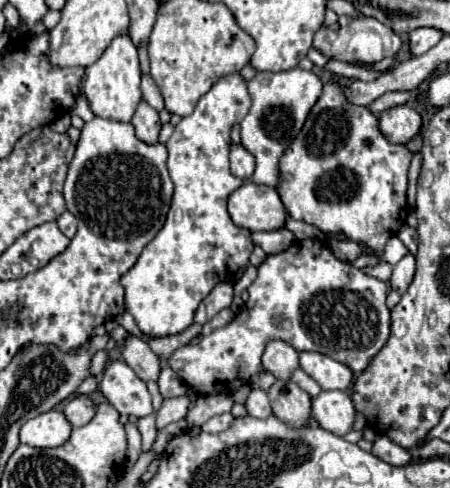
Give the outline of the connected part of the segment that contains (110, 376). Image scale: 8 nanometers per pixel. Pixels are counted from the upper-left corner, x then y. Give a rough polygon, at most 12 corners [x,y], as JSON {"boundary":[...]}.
{"boundary":[[126,362],[106,366],[100,390],[124,416],[154,412],[146,384]]}

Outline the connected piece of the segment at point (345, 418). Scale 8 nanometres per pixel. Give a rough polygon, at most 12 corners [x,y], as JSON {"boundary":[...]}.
{"boundary":[[320,392],[312,416],[324,430],[346,436],[356,408],[346,392]]}

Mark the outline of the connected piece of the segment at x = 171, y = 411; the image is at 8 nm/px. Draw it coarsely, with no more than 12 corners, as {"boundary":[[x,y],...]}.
{"boundary":[[164,398],[156,428],[178,422],[188,412],[188,398]]}

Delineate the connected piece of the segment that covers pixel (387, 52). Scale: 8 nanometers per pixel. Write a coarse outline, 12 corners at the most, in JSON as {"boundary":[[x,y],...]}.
{"boundary":[[376,18],[334,32],[312,46],[342,62],[376,64],[400,50],[400,36]]}

